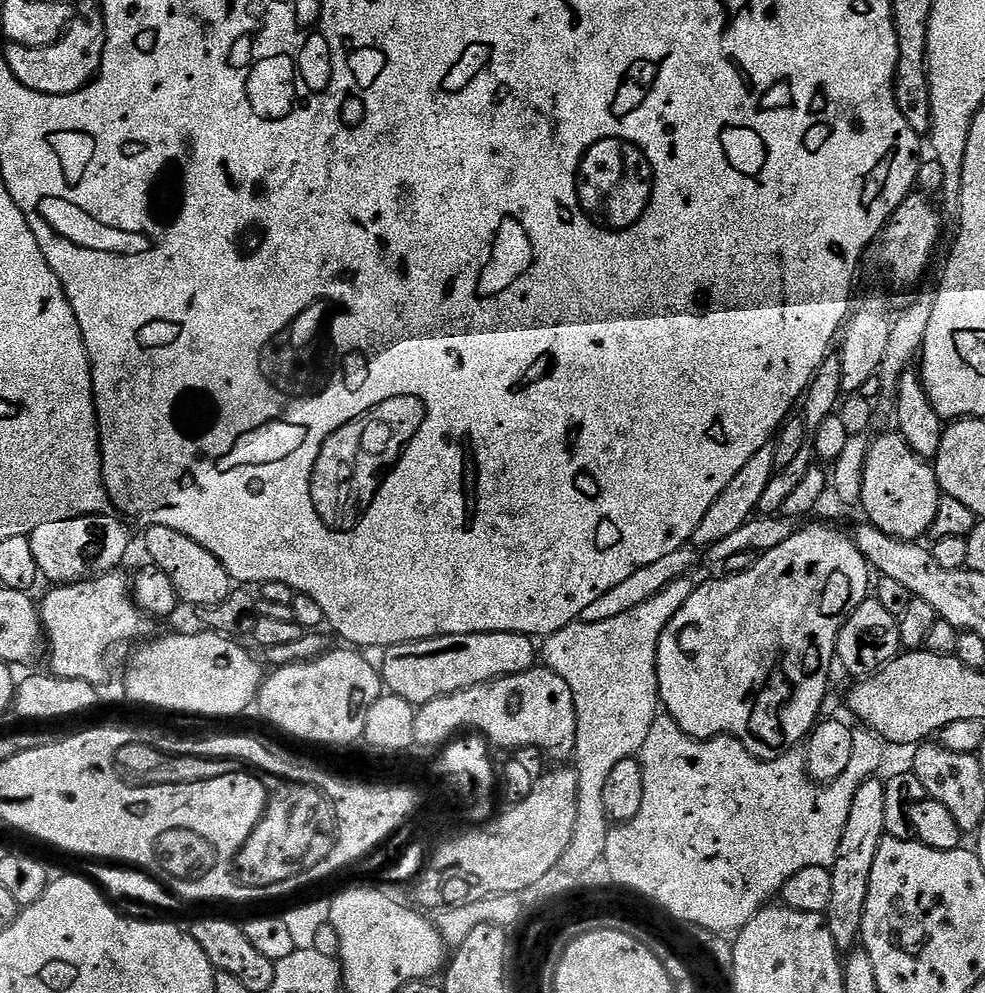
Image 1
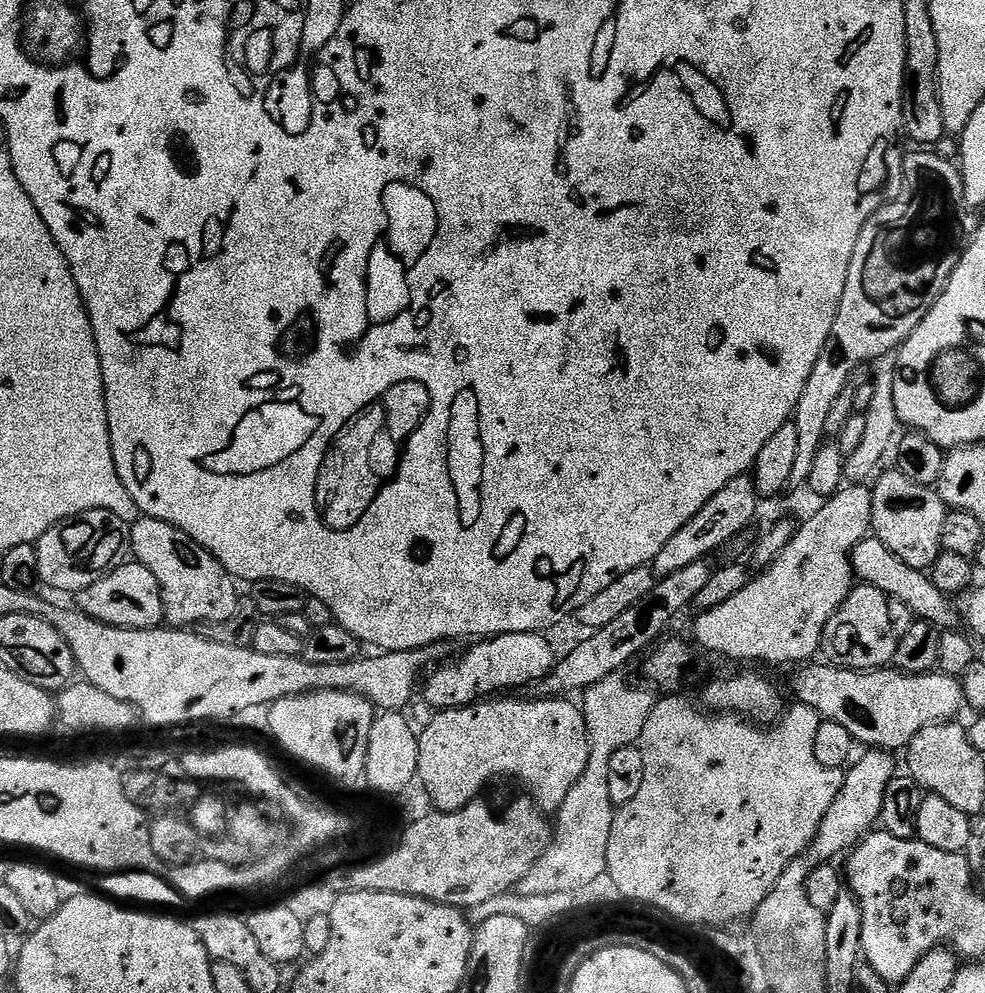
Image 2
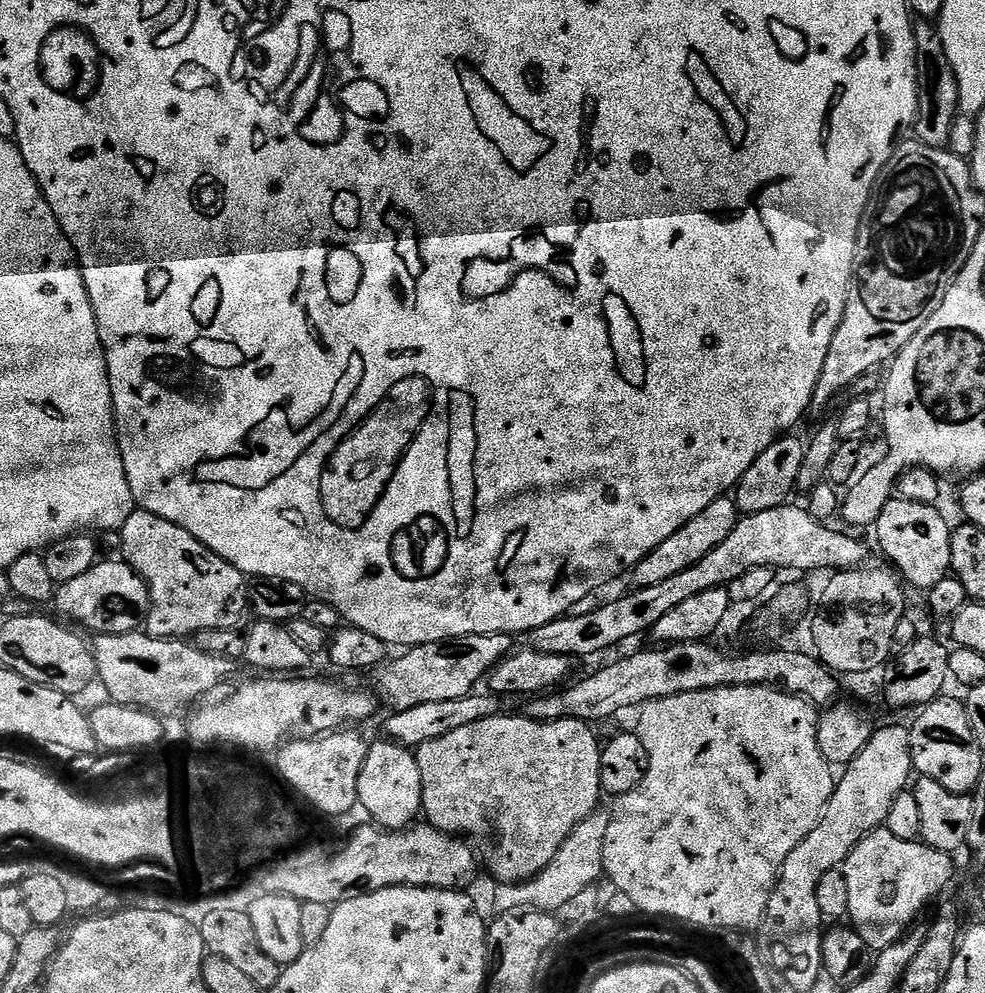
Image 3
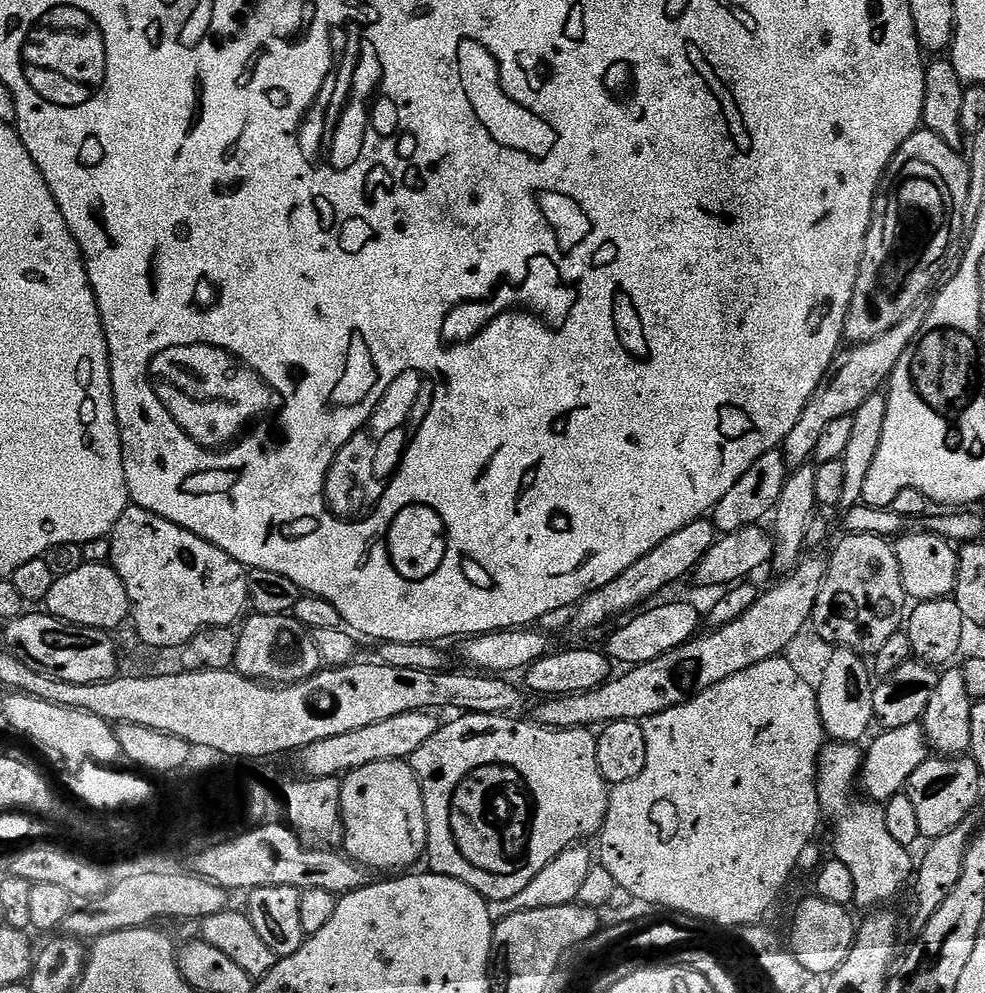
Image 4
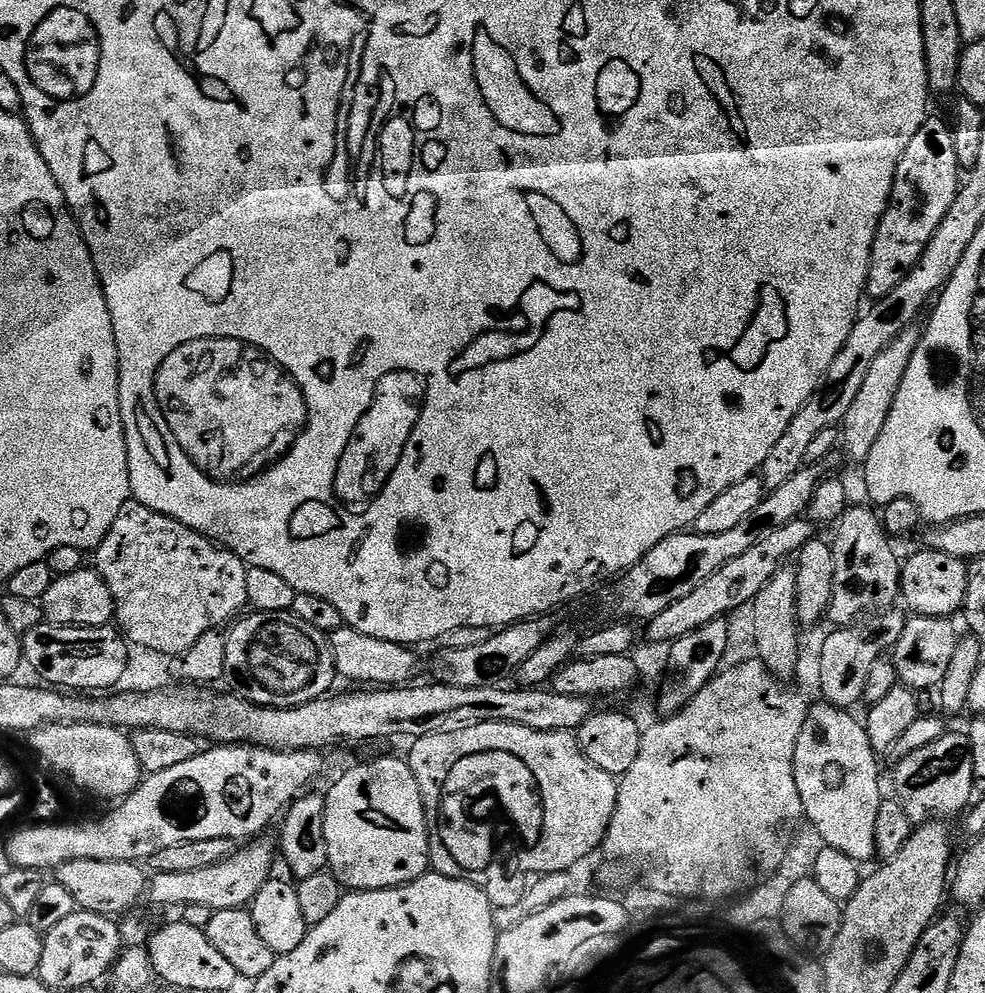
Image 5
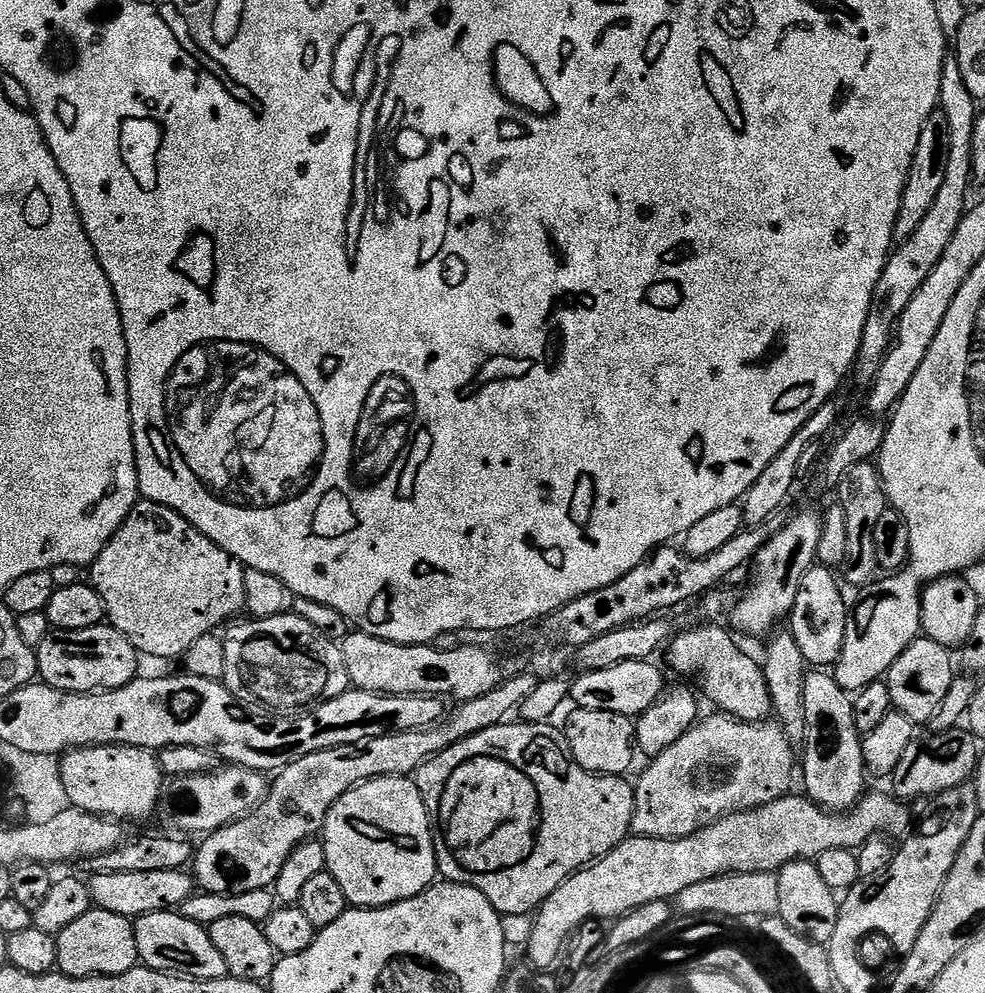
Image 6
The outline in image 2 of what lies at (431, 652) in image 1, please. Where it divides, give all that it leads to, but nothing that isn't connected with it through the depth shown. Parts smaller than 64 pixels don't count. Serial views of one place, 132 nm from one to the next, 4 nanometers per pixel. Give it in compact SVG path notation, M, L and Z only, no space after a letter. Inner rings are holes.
M507 632L504 636L473 643L476 645L461 660L456 660L445 668L437 667L437 672L423 681L422 696L424 692L424 700L432 710L443 710L465 707L470 700L468 692L472 698L476 698L479 697L476 695L480 688L485 688L488 694L499 693L496 692L499 688L523 689L536 680L546 678L558 663L558 655L556 656L548 638L547 635L534 632Z

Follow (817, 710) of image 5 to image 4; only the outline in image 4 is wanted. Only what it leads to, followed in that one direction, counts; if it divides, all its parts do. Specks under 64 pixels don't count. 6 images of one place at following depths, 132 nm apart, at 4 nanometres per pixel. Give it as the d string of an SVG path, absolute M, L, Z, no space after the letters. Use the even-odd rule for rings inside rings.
M839 742L825 743L820 750L820 760L816 766L816 790L818 802L825 821L832 823L832 836L836 839L835 859L847 866L854 878L854 901L861 904L864 910L872 910L884 906L887 900L892 900L900 891L909 887L914 876L914 856L907 848L903 848L894 838L890 838L890 830L886 830L886 814L879 803L869 802L858 795L858 777L862 763L862 752L857 745L841 744Z

